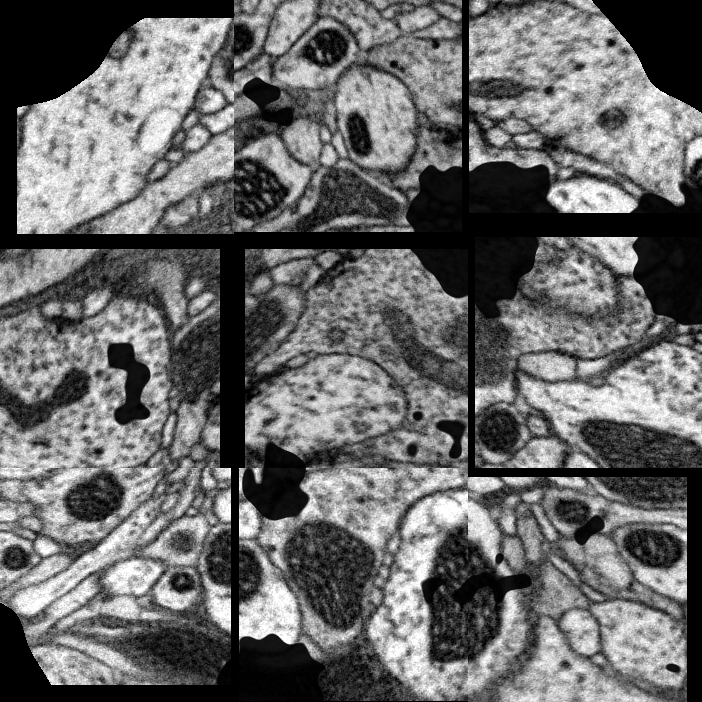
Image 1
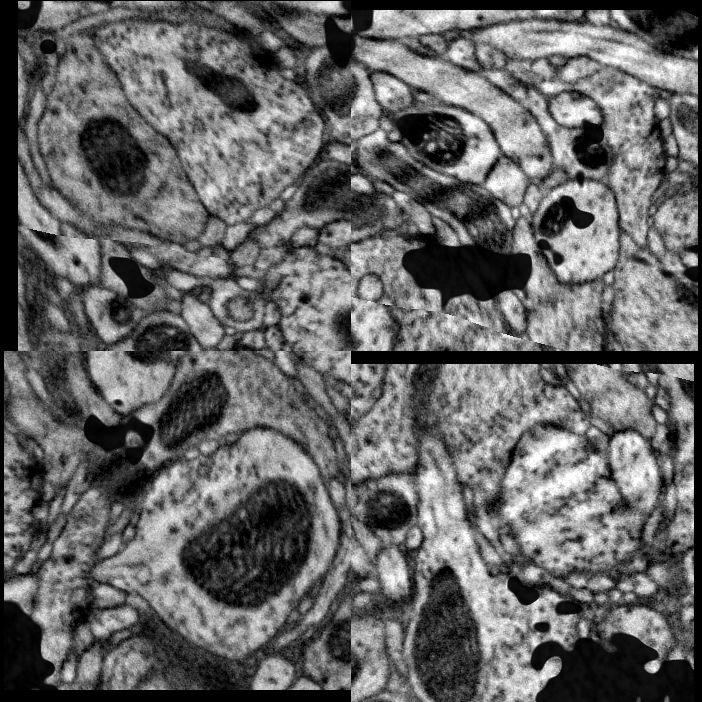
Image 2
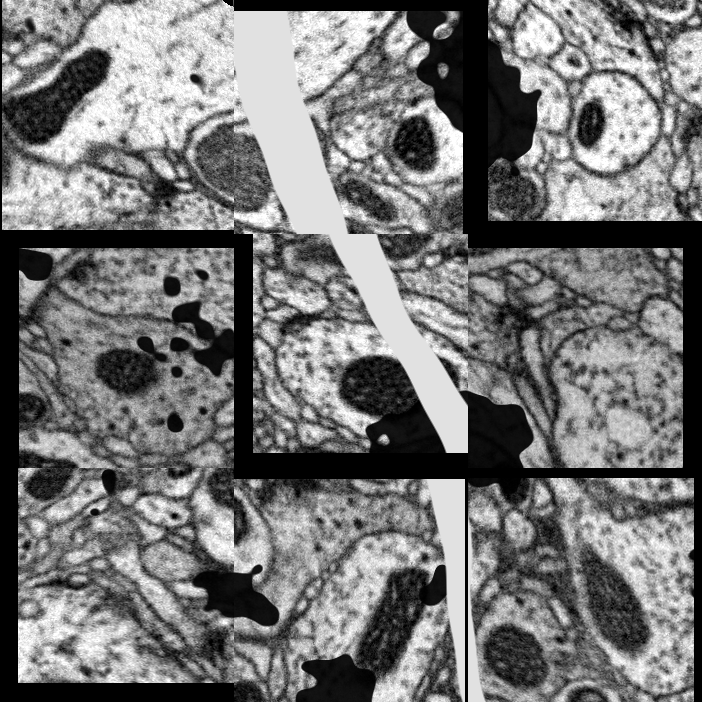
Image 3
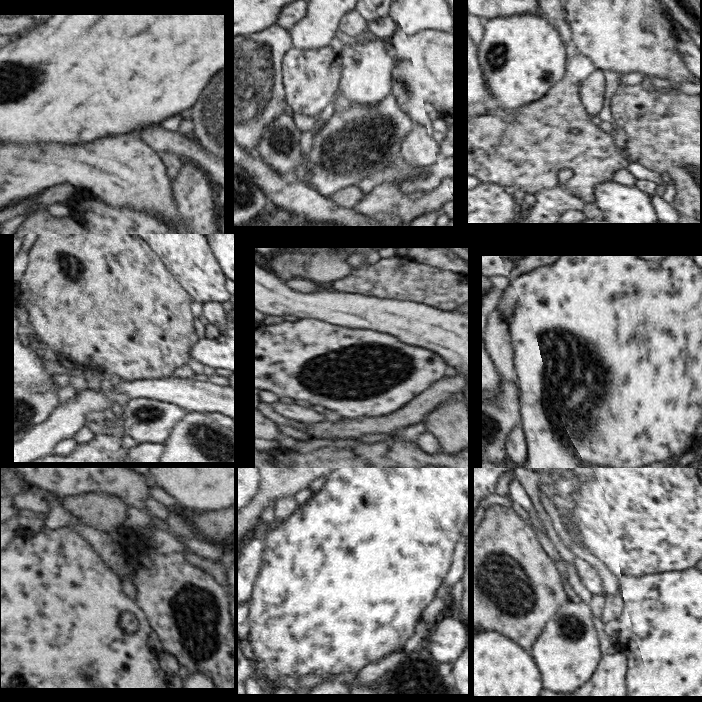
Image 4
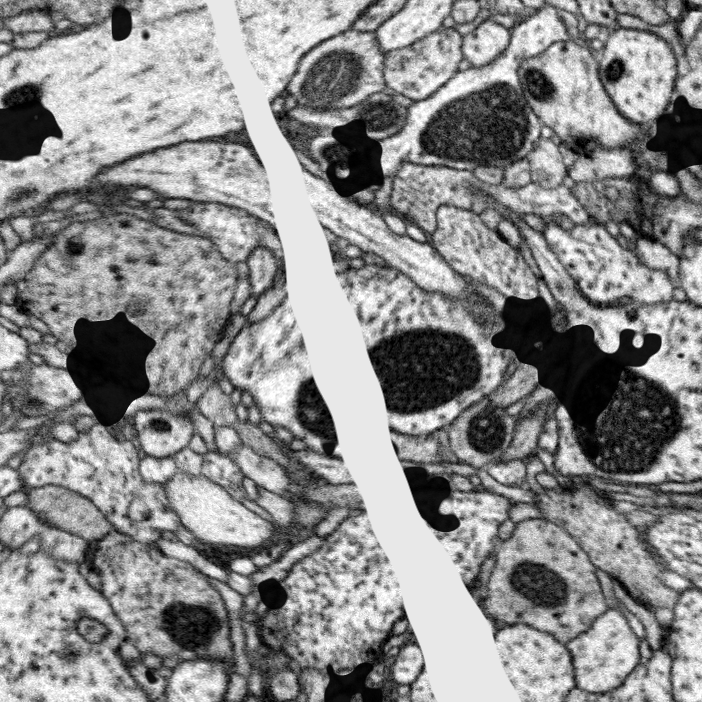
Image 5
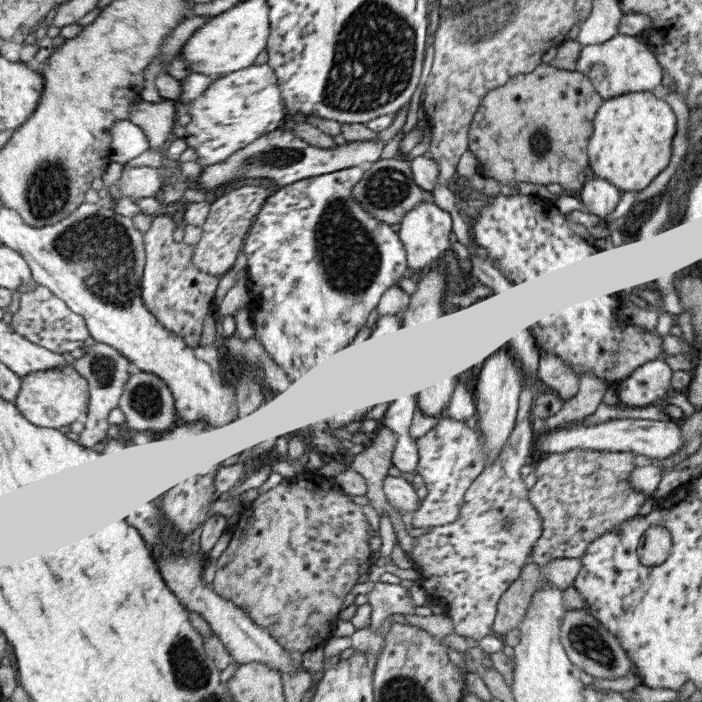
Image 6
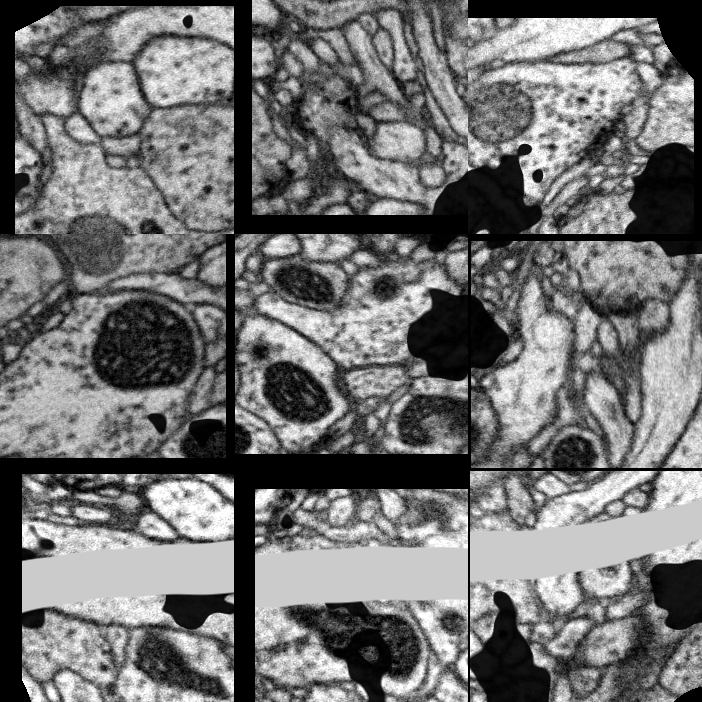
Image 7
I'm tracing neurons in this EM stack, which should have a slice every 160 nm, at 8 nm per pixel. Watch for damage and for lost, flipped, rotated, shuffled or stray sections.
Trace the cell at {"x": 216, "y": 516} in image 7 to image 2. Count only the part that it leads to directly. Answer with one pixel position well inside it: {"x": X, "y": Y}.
{"x": 632, "y": 460}

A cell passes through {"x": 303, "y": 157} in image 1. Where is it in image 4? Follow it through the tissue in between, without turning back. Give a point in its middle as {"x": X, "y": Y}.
{"x": 419, "y": 147}

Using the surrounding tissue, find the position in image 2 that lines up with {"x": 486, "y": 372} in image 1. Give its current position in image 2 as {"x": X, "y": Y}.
{"x": 426, "y": 478}

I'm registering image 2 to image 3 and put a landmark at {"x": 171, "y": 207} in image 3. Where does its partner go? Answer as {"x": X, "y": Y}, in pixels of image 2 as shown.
{"x": 256, "y": 83}

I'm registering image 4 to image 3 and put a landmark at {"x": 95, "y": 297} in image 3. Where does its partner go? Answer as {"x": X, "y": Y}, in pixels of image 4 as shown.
{"x": 59, "y": 218}

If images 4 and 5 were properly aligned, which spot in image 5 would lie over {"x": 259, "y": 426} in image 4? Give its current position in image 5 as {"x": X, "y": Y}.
{"x": 232, "y": 450}

